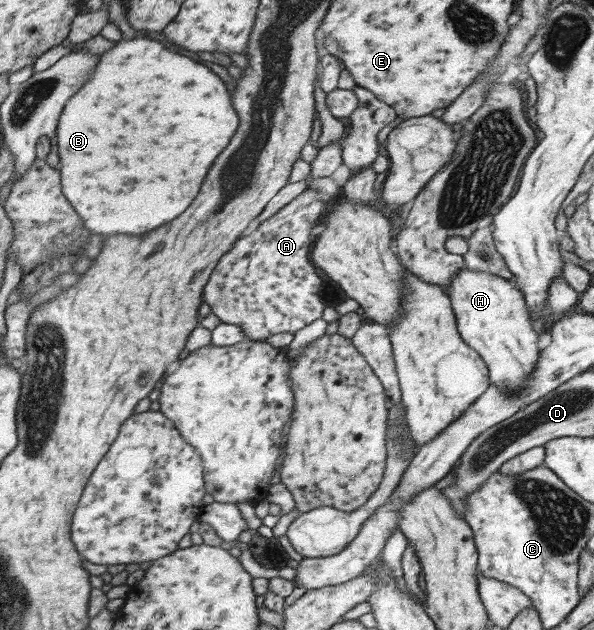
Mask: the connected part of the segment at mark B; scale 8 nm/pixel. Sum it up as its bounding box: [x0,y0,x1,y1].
[56,36,238,236]

